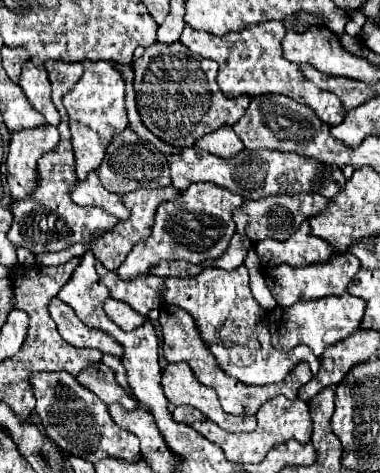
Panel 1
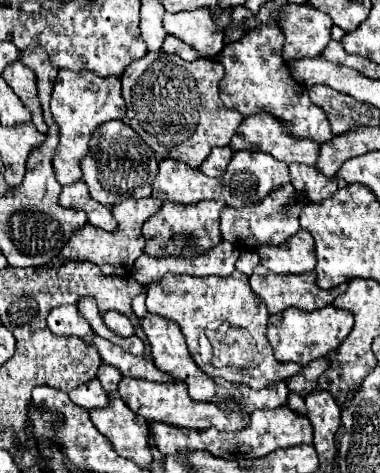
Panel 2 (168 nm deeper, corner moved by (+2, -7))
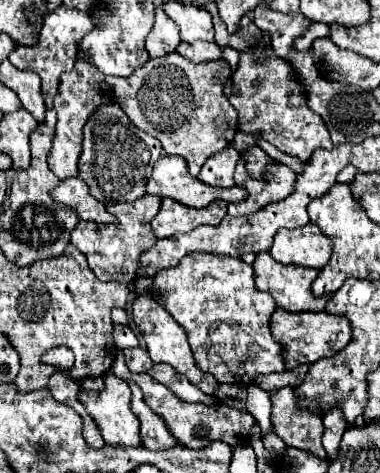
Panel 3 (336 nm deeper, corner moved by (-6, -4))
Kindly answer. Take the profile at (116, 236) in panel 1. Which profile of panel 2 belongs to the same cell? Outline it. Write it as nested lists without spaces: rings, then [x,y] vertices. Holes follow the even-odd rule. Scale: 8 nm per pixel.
[[[126,198],[118,204],[114,204],[112,208],[112,214],[114,218],[118,220],[118,232],[104,232],[92,224],[86,224],[82,228],[78,228],[68,244],[62,248],[60,256],[50,264],[48,268],[60,268],[60,264],[64,264],[66,260],[88,260],[96,266],[100,266],[102,274],[106,276],[122,276],[122,278],[128,278],[132,274],[132,266],[134,266],[134,260],[142,254],[142,248],[144,248],[144,236],[142,236],[142,224],[154,216],[162,206],[162,200],[156,200],[156,198],[144,198],[144,200],[136,200],[136,198]]]

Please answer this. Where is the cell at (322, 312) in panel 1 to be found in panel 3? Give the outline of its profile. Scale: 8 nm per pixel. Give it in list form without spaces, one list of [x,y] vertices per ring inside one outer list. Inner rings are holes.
[[[276,309],[272,313],[270,329],[272,329],[272,337],[282,345],[282,359],[286,363],[286,369],[296,369],[298,365],[304,365],[304,363],[312,365],[318,359],[336,355],[340,349],[344,349],[344,345],[348,345],[350,333],[352,333],[350,321],[344,319],[342,315],[330,315],[324,311],[288,313],[284,309]]]

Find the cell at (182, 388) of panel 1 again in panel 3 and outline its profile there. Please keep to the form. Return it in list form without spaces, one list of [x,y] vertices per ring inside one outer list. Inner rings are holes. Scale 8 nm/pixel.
[[[122,353],[116,355],[114,359],[114,365],[112,365],[112,373],[120,379],[128,379],[128,381],[134,381],[140,385],[140,389],[144,391],[144,399],[148,403],[148,407],[152,407],[152,411],[164,419],[166,427],[170,429],[170,433],[176,437],[176,441],[184,447],[190,447],[190,449],[204,449],[210,445],[210,441],[224,441],[232,447],[236,445],[244,445],[246,439],[248,439],[248,431],[250,427],[256,423],[252,419],[250,413],[242,413],[238,409],[232,409],[224,403],[218,403],[218,407],[206,407],[202,403],[186,403],[182,399],[178,399],[174,393],[170,393],[162,383],[154,381],[152,377],[140,373],[140,375],[134,375],[126,369],[124,365],[124,357]]]

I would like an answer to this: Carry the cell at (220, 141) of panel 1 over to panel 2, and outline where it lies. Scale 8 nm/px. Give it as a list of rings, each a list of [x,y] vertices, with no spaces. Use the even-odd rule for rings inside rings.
[[[224,146],[224,148],[212,148],[212,152],[208,154],[208,158],[204,160],[204,164],[200,166],[200,170],[206,174],[206,176],[212,176],[212,178],[218,178],[224,174],[228,162],[232,160],[232,148]]]

